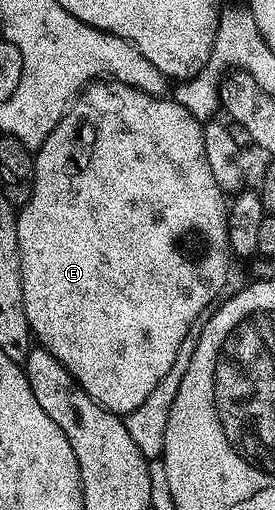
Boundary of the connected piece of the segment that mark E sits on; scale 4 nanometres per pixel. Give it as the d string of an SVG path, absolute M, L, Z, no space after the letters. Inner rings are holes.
M98 80L87 85L75 97L73 106L62 117L60 124L52 128L34 154L32 196L18 210L18 251L24 284L24 312L28 316L30 332L41 349L56 356L56 360L68 368L68 372L82 385L84 392L92 396L94 402L99 402L104 409L119 416L140 408L148 392L160 384L164 372L172 368L184 336L191 334L193 326L190 325L202 318L206 306L219 301L218 293L225 288L226 277L230 274L232 254L228 249L226 234L228 202L224 191L216 184L216 176L212 176L212 168L208 168L202 128L203 123L174 101L173 97L151 96L123 82ZM185 230L199 230L206 241L206 255L195 262L178 251L178 237Z

